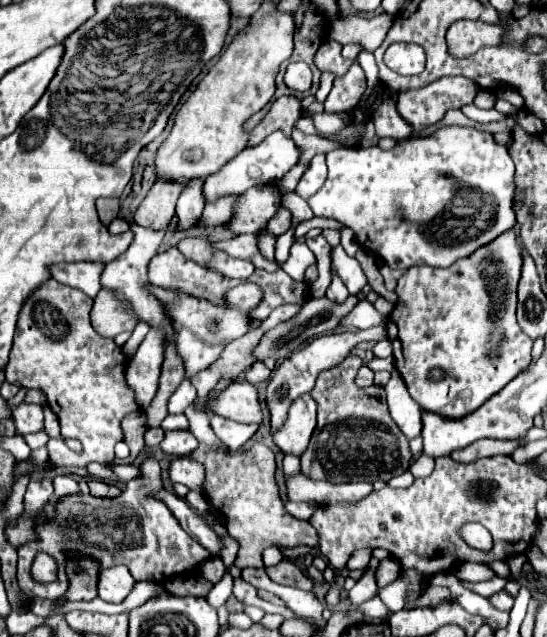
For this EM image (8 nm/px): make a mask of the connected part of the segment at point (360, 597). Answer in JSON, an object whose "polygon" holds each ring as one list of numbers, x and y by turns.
{"polygon":[[371,558,365,570,365,574,361,576,361,580,357,580,357,584,349,590,349,602,351,604,361,604,367,602,369,598,373,598,377,594,377,580,375,580,375,570,379,561,376,558]]}

